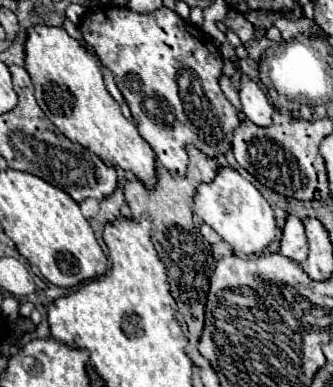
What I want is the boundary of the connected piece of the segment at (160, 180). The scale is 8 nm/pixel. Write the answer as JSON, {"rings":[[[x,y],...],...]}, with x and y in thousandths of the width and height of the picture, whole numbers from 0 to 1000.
{"rings":[[[562,377],[562,398],[568,398],[568,429],[562,429],[556,460],[544,465],[532,465],[526,455],[514,460],[508,439],[495,439],[489,429],[471,429],[471,470],[459,486],[441,486],[429,470],[411,470],[405,460],[375,475],[375,522],[387,527],[405,568],[423,553],[453,558],[459,568],[453,615],[465,625],[483,677],[495,677],[502,687],[514,755],[574,858],[574,884],[562,889],[562,920],[580,925],[580,941],[592,946],[628,946],[628,935],[604,925],[592,904],[592,879],[610,858],[610,801],[616,801],[616,770],[628,749],[628,718],[646,693],[646,672],[634,661],[634,630],[616,625],[604,605],[580,605],[586,584],[580,584],[580,548],[568,537],[568,522],[574,522],[574,506],[586,501],[586,486],[604,470],[634,470],[646,460],[652,450],[646,439],[658,434],[658,424],[646,408],[610,398],[586,377]]]}

